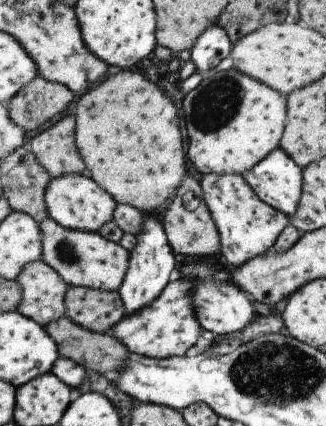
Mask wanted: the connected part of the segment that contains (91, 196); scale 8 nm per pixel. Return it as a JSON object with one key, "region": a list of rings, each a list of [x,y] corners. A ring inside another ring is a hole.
{"region":[[[64,174],[50,178],[44,190],[43,202],[47,217],[66,229],[74,229],[85,232],[97,232],[102,224],[112,220],[112,212],[115,201],[94,183],[88,175]]]}

